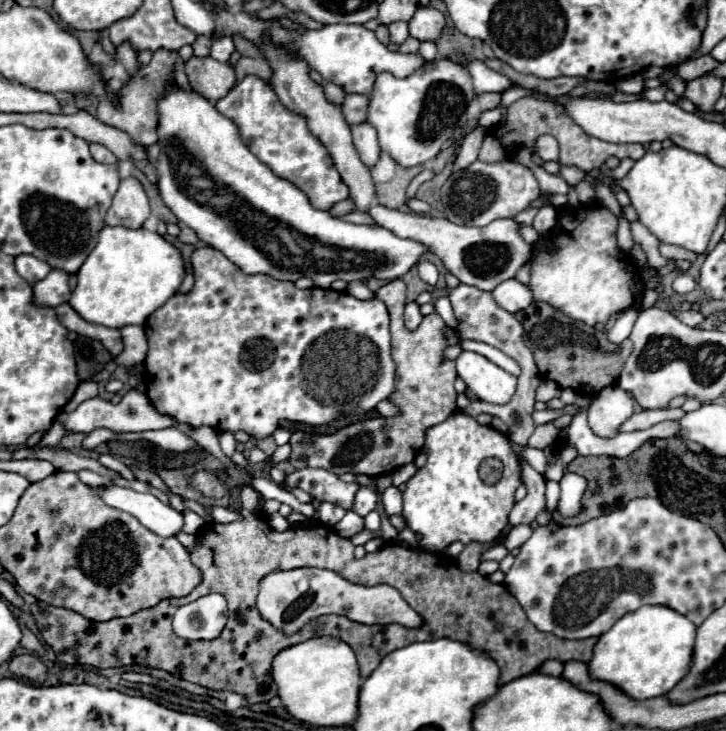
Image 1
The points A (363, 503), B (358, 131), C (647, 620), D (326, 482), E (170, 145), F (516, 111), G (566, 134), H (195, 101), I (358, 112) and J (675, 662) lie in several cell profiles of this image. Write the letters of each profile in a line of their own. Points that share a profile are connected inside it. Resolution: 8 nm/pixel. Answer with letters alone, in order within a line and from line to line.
A
B
C J
D
E H
F G
I

